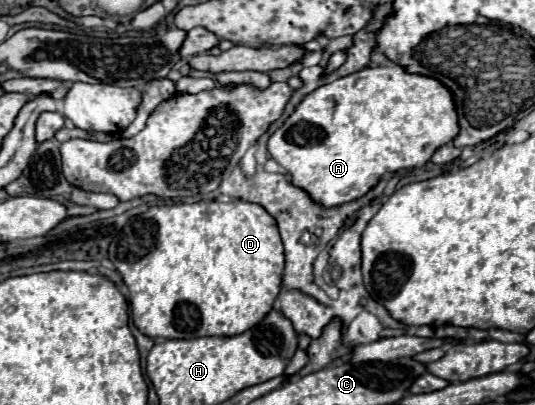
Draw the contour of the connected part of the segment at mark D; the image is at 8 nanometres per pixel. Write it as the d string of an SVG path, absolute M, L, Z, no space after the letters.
M198 201L198 203L178 203L178 205L158 205L150 207L148 211L132 217L120 233L114 235L110 249L108 249L108 259L112 265L120 271L124 283L130 289L130 311L132 311L132 321L140 329L140 333L156 339L194 339L194 337L208 337L208 335L238 335L242 331L248 331L250 327L258 325L264 317L266 311L272 309L274 299L280 293L280 283L282 283L282 273L284 273L284 249L280 241L280 233L276 227L276 221L272 215L266 213L264 207L248 201Z

